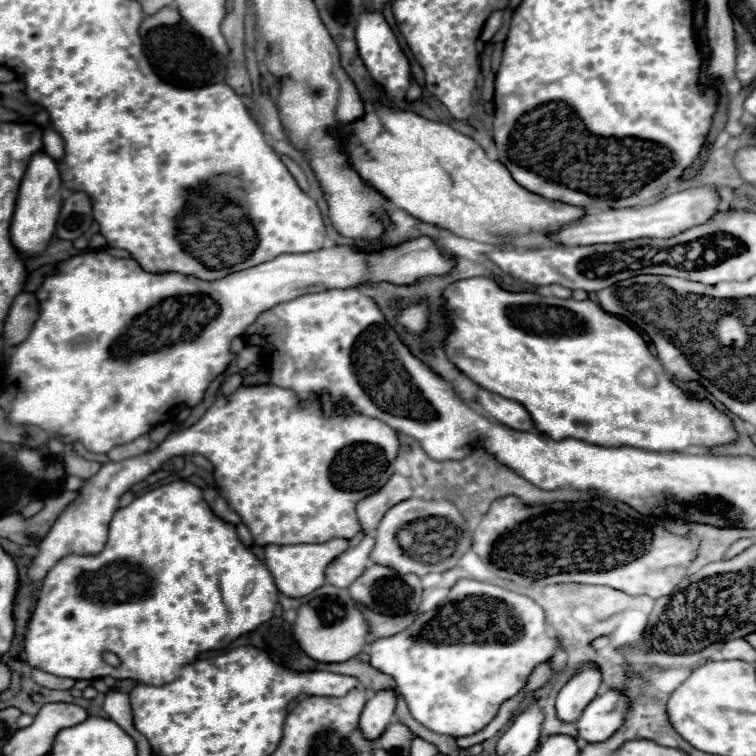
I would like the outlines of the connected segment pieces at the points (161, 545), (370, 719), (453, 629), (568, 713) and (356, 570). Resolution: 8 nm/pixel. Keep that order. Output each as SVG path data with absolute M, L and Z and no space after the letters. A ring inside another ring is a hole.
M173 481L173 483L167 483L157 489L147 491L145 495L135 497L135 501L129 503L127 507L117 509L111 523L109 523L109 539L107 539L103 551L99 551L97 555L67 555L47 573L47 577L41 585L41 591L39 591L37 607L35 607L33 617L29 621L29 631L25 637L25 655L27 655L27 661L31 667L37 667L37 669L57 675L57 677L101 679L101 677L109 675L115 679L133 679L133 681L141 681L147 685L165 685L177 677L177 673L181 671L183 665L193 663L199 653L223 649L231 641L241 637L243 633L249 633L249 631L257 629L261 623L269 621L273 617L273 609L277 605L277 595L279 595L279 591L273 583L273 575L269 573L269 569L239 541L235 527L231 523L225 523L223 519L213 515L209 505L203 501L201 489L189 481ZM103 651L115 653L119 657L121 665L113 667L113 665L105 663L101 657Z
M381 689L371 695L361 713L359 727L367 739L379 739L385 727L395 719L397 693L393 689Z
M461 579L443 607L419 615L405 631L393 637L377 639L371 647L371 665L397 681L397 691L421 725L435 733L467 737L485 729L501 703L515 697L525 687L531 671L559 649L559 639L547 633L545 613L533 599L491 583Z
M583 663L557 695L557 717L577 721L583 709L597 697L601 687L601 669L595 663Z
M365 535L357 547L349 547L345 553L333 559L333 563L329 563L325 569L325 581L335 587L349 587L371 563L369 553L373 549L373 543L375 539L371 535Z

